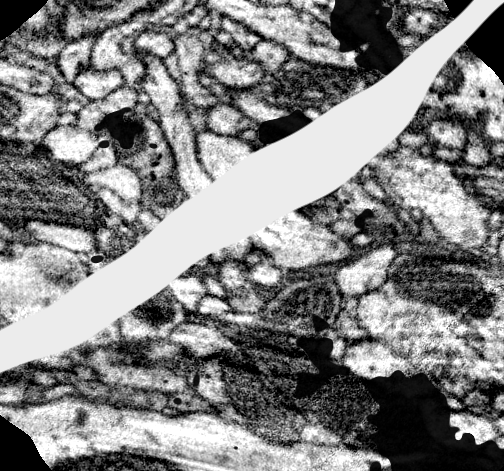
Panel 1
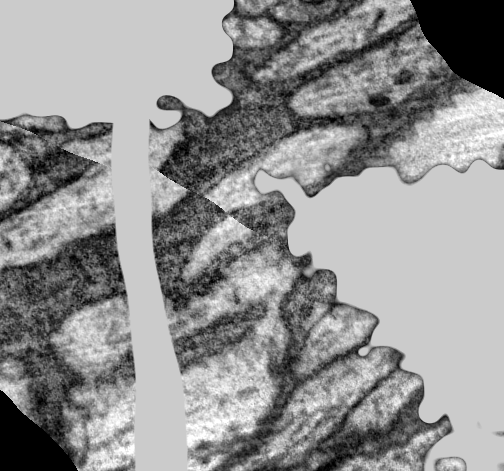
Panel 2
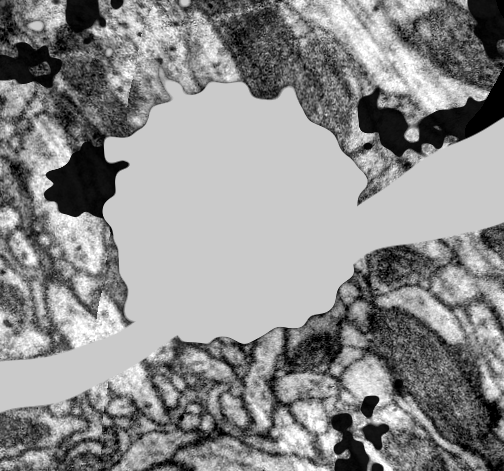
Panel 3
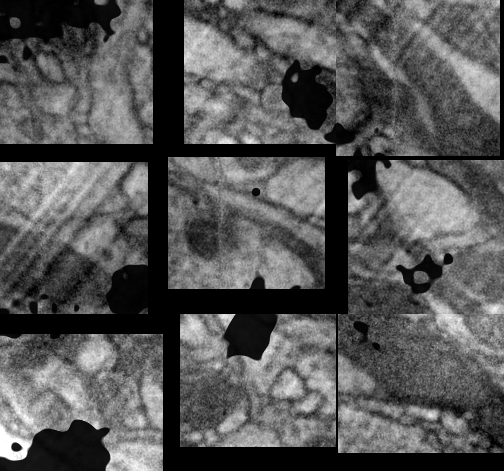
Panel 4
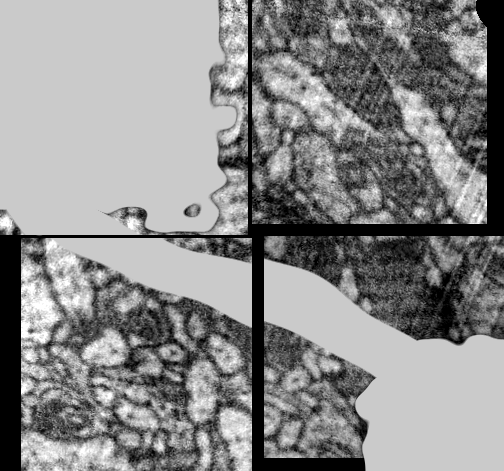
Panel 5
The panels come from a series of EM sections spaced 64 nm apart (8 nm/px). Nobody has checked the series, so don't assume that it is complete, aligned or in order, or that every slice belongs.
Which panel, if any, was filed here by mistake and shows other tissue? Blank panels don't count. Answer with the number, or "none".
2

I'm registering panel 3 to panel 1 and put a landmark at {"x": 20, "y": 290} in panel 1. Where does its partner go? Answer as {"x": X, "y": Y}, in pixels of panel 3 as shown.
{"x": 491, "y": 290}

